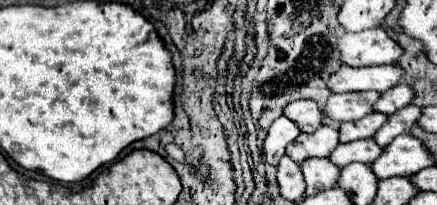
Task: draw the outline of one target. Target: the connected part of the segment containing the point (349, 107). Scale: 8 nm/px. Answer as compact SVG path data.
M348 91L336 93L328 99L324 115L330 121L360 121L374 111L374 103L380 99L378 91Z

